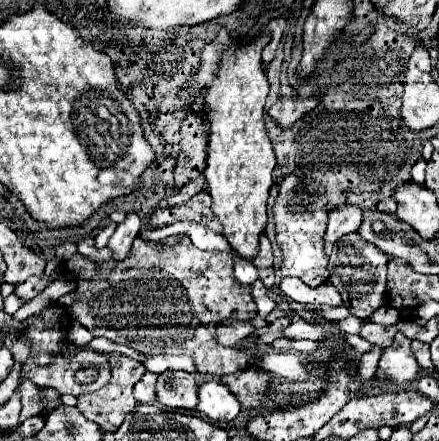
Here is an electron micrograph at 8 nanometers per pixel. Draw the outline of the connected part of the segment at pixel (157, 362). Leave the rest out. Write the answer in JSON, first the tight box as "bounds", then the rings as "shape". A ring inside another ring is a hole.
{"bounds":[145,355,195,373],"shape":[[[157,355],[157,357],[149,357],[145,361],[145,367],[153,373],[163,373],[163,371],[173,371],[173,369],[183,369],[189,373],[195,373],[195,363],[191,357],[187,355]]]}

